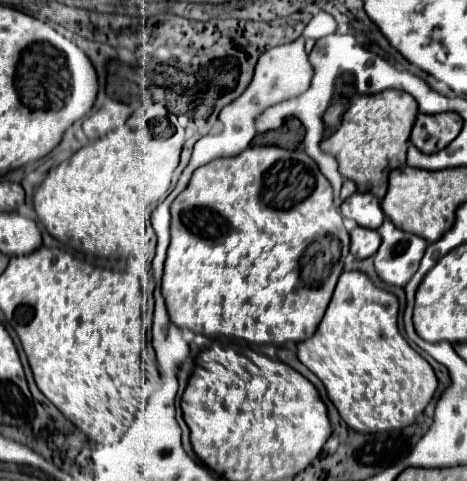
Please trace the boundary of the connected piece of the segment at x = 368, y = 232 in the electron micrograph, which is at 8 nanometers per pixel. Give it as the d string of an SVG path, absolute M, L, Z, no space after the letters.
M356 227L350 231L350 253L356 259L366 259L370 255L374 255L380 247L380 235L376 235L374 229L366 229L366 227Z

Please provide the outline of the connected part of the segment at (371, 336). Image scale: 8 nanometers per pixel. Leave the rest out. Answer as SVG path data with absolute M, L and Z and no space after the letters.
M344 271L340 275L324 319L320 321L314 335L302 341L298 349L300 349L298 359L324 383L328 397L338 409L344 423L360 433L392 431L412 425L416 421L416 415L420 415L424 407L430 403L438 387L438 379L430 363L422 355L418 355L398 331L396 295L376 287L360 271Z

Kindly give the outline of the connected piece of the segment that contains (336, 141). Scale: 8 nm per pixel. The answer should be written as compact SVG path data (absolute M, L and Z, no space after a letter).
M388 89L376 95L354 95L348 111L342 117L342 125L334 135L324 139L320 147L336 157L342 177L352 179L358 191L372 193L382 199L386 195L390 171L406 163L408 137L416 115L418 103L404 91Z

